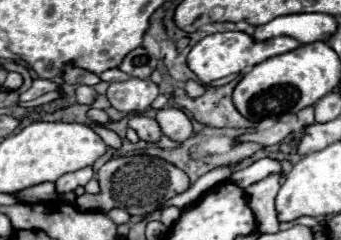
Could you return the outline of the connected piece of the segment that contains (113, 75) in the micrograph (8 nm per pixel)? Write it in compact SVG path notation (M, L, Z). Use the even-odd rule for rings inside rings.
M108 69L108 71L104 71L104 73L100 75L100 79L106 81L106 83L114 83L114 81L128 81L130 75L126 75L126 73L120 71L120 69Z

